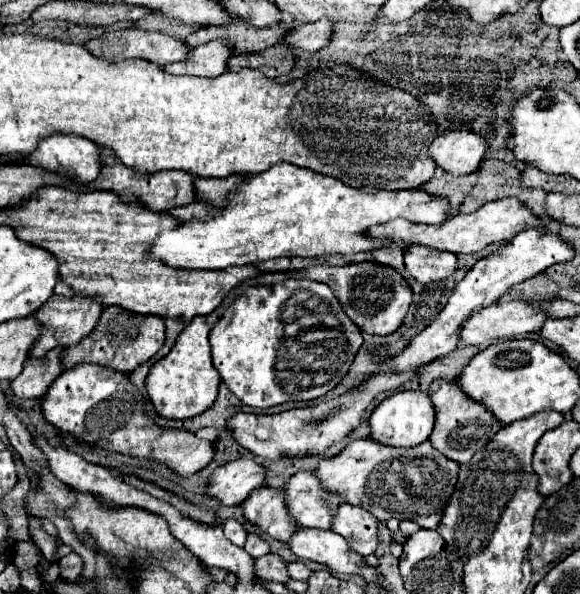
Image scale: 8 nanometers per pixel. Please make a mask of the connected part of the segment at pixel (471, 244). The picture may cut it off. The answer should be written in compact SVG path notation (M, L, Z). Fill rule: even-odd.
M502 198L502 200L494 200L494 202L484 204L482 208L478 208L472 214L456 214L456 218L452 218L444 224L414 224L414 222L398 218L398 220L384 224L384 226L374 226L368 232L372 236L390 238L392 240L390 248L404 250L406 246L422 244L428 248L448 250L452 254L460 254L460 252L480 252L488 244L510 242L518 232L528 230L528 228L544 230L542 218L536 218L536 214L532 214L532 210L528 210L528 206L520 206L520 202L516 202L516 198Z

